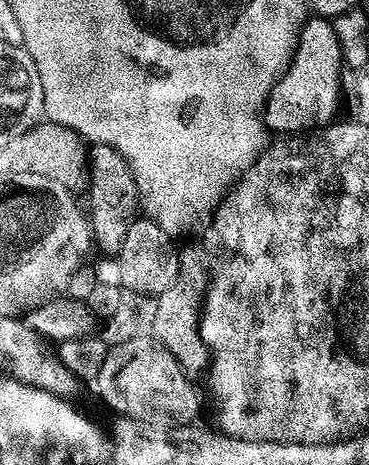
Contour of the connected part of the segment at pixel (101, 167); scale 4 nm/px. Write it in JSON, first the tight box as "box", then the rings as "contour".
{"box":[88,144,140,257],"contour":[[[99,144],[95,146],[88,159],[88,192],[90,191],[90,207],[88,218],[93,242],[110,257],[117,257],[120,245],[124,245],[124,236],[128,233],[128,225],[132,225],[140,215],[138,186],[132,177],[126,159],[120,157],[111,147]]]}

